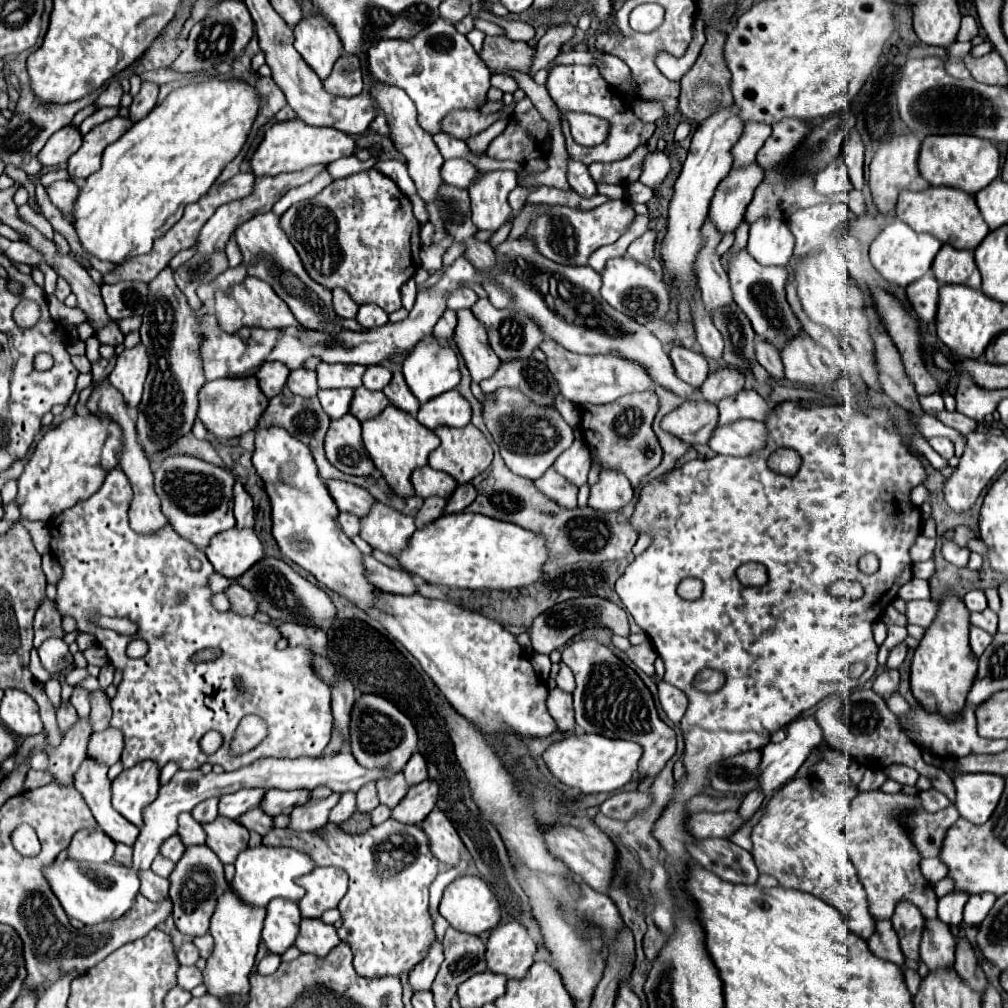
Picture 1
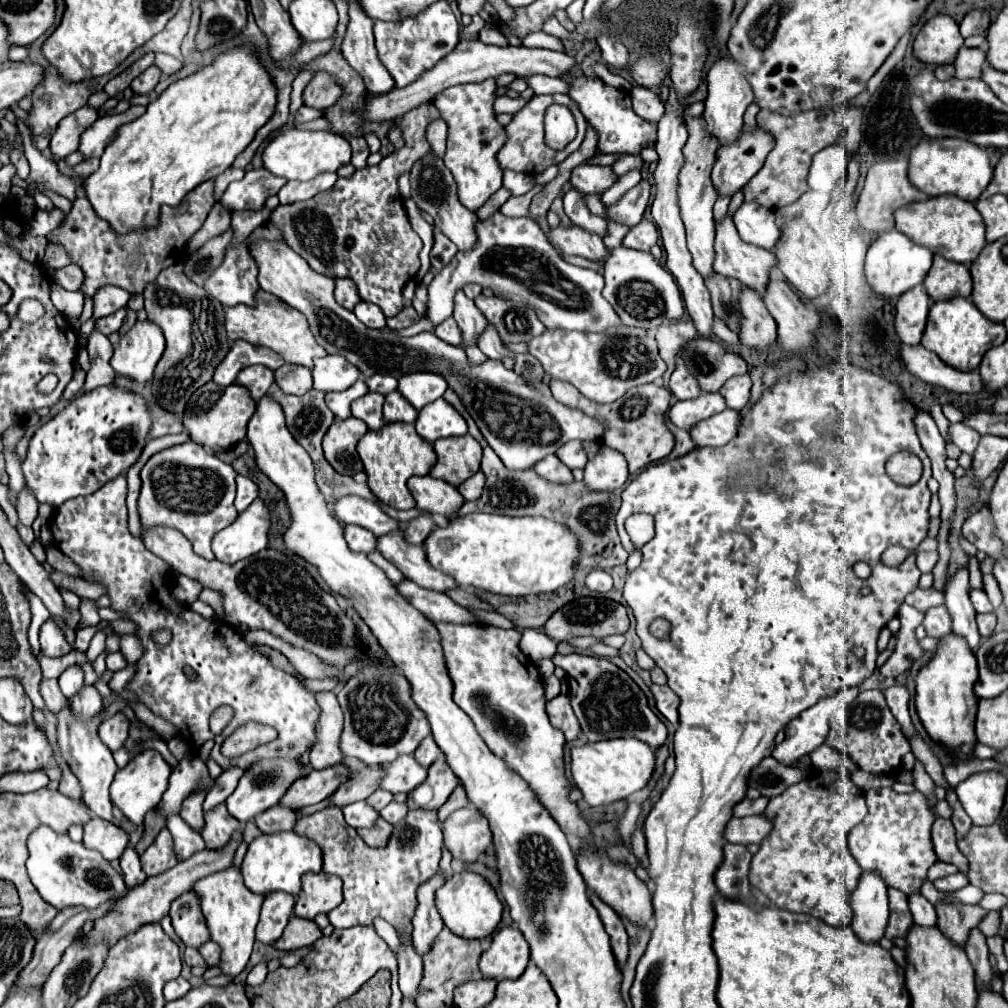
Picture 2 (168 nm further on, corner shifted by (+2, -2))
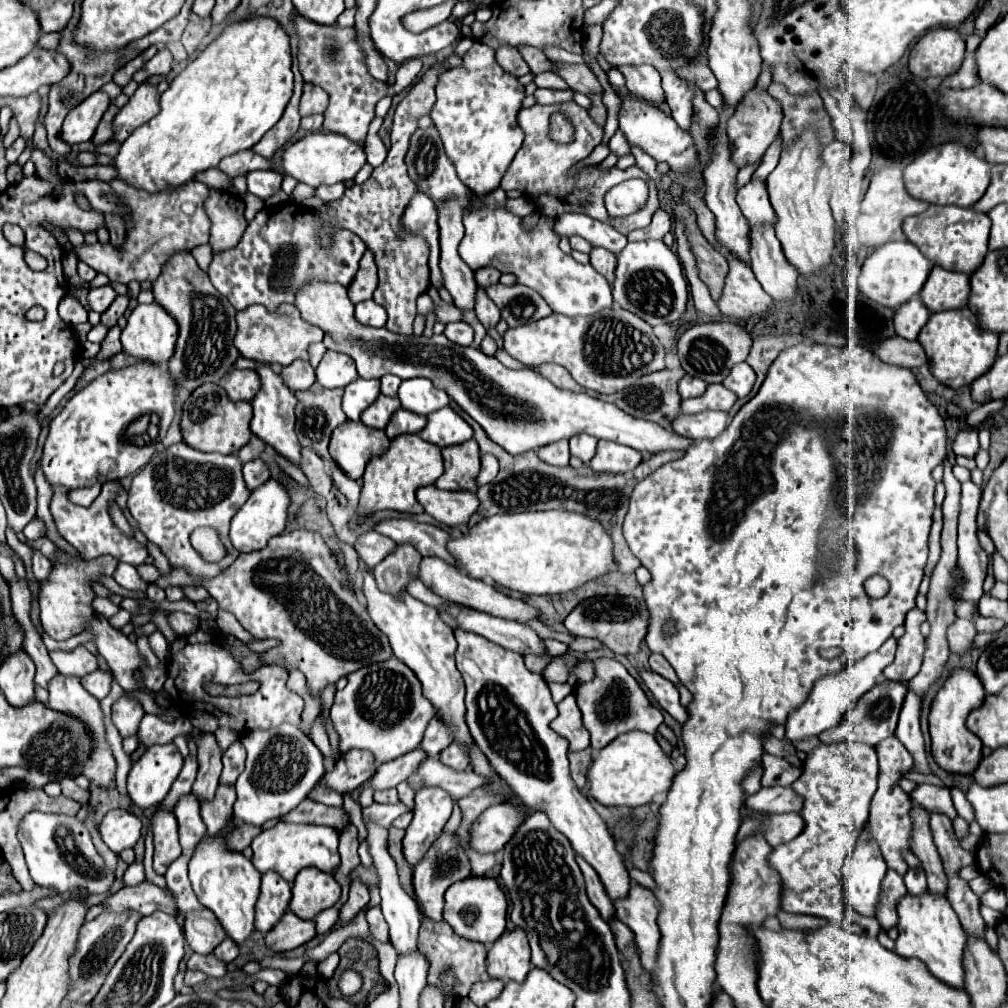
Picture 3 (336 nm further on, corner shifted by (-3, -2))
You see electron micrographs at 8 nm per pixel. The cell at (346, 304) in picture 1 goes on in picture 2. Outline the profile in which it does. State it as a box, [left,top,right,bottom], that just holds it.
[335,278,361,310]

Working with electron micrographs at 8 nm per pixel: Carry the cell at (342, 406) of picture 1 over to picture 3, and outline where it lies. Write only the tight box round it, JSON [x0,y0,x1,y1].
[342,378,380,422]

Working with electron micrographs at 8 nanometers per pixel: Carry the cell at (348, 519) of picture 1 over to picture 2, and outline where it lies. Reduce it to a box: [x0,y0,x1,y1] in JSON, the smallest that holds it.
[345,524,375,552]

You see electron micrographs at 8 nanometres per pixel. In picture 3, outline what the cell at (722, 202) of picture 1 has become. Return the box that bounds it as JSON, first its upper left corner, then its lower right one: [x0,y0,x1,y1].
[726,86,782,168]

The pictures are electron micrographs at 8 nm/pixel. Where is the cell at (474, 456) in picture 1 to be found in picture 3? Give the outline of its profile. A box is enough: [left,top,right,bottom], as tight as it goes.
[436,440,480,492]

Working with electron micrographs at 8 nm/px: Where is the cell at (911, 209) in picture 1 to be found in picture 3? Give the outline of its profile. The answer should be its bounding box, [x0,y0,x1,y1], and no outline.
[902,204,990,274]

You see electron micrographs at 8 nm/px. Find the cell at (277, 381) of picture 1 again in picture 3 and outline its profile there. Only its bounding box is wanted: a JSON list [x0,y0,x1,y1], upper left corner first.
[220,370,260,402]

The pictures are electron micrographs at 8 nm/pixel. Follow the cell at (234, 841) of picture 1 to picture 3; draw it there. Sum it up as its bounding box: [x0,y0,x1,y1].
[200,784,236,834]

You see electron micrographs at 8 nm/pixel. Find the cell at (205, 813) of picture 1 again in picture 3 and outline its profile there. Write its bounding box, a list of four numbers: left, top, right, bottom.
[220,740,244,784]

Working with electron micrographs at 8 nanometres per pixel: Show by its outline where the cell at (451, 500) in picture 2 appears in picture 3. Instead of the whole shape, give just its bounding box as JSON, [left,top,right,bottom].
[416,486,480,526]

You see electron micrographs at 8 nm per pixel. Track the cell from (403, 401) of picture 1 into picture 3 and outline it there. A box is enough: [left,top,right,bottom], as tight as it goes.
[386,410,426,440]

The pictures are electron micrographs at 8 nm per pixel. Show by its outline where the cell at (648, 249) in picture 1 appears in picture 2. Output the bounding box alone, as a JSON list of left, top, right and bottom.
[623,220,659,252]

